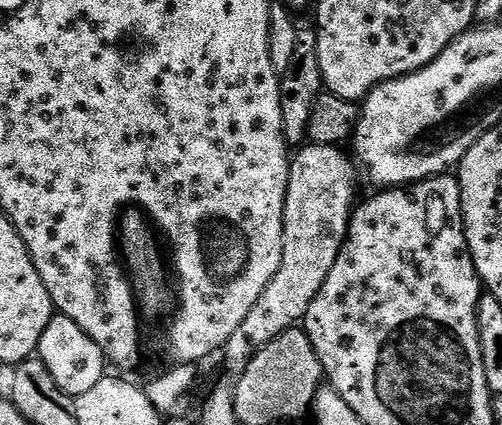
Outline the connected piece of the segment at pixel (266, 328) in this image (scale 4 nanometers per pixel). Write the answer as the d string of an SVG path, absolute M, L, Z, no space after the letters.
M308 143L290 157L289 186L285 194L283 211L283 257L277 274L265 286L261 298L245 314L245 322L233 330L227 343L221 349L223 368L238 378L243 375L249 362L269 342L282 332L296 327L309 310L317 290L325 286L333 262L337 262L339 251L347 243L347 231L351 225L351 214L357 207L355 200L355 172L357 164L339 146Z

